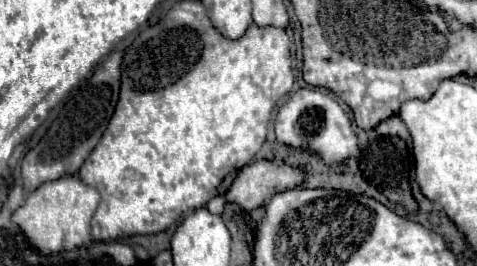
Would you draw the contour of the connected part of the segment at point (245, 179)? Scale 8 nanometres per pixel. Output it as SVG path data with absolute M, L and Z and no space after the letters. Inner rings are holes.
M256 160L238 172L226 192L226 200L238 204L242 210L254 210L260 208L274 192L296 188L302 180L304 174L294 166L276 166L270 160Z

